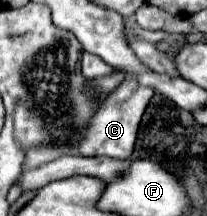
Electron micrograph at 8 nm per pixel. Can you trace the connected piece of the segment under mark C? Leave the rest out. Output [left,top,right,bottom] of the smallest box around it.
[79,80,153,160]

